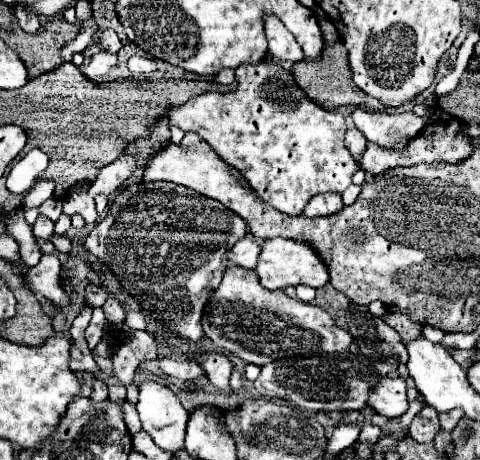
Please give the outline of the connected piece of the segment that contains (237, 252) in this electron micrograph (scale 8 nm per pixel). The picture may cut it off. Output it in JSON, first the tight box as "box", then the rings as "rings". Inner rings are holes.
{"box":[228,239,260,269],"rings":[[[240,239],[228,255],[230,265],[240,265],[244,269],[256,269],[256,261],[260,257],[260,245],[252,239]]]}

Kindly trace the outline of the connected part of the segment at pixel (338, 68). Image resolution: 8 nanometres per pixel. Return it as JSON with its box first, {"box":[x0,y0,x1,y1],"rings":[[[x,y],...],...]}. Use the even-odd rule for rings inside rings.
{"box":[290,39,392,111],"rings":[[[338,39],[334,45],[326,47],[324,55],[320,57],[320,61],[302,61],[300,65],[294,65],[290,69],[290,73],[294,75],[296,85],[312,99],[316,101],[316,105],[332,111],[336,107],[342,105],[366,105],[368,109],[376,109],[376,111],[392,111],[392,107],[386,107],[384,103],[376,101],[374,97],[368,97],[366,93],[362,93],[360,89],[356,89],[354,81],[352,81],[352,71],[348,69],[348,51],[344,49],[344,43]]]}

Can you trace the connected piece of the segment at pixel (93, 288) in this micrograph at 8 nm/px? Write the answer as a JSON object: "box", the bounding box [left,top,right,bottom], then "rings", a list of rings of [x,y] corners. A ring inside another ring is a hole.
{"box":[84,283,108,307],"rings":[[[88,283],[86,289],[84,289],[84,297],[86,297],[86,303],[88,303],[88,305],[92,305],[92,307],[102,307],[104,301],[108,299],[108,293],[106,293],[100,285]]]}

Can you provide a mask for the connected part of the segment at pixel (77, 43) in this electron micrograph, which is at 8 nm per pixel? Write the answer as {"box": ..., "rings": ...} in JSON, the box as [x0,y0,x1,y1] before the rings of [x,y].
{"box":[62,21,96,61],"rings":[[[90,21],[90,23],[84,23],[82,27],[84,27],[84,33],[80,33],[80,35],[62,51],[64,61],[70,61],[76,51],[82,51],[82,49],[86,49],[86,47],[92,43],[92,29],[96,27],[96,23]]]}

